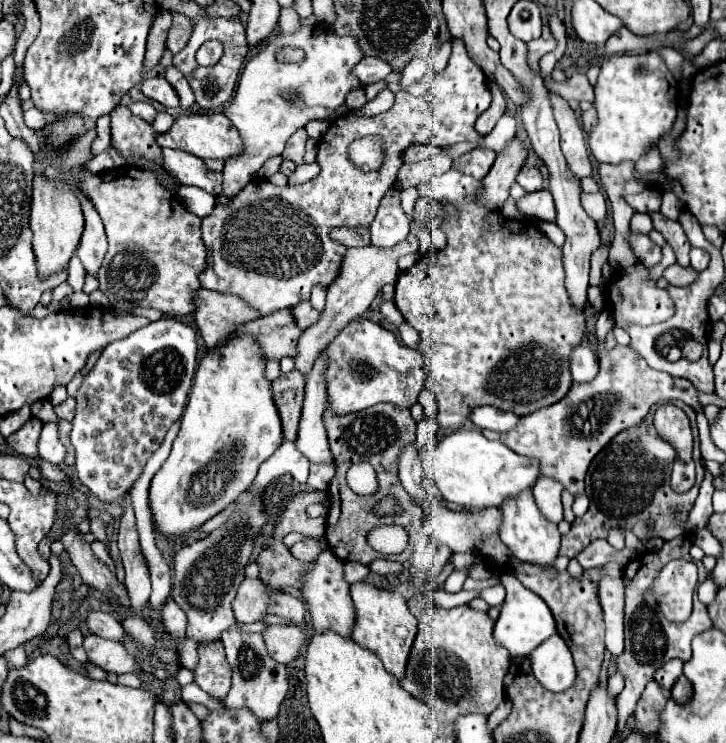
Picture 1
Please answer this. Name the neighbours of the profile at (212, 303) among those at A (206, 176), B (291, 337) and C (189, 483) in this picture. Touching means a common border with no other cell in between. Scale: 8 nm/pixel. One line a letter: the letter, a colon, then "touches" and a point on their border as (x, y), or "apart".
A: apart
B: touches (250, 320)
C: touches (225, 341)

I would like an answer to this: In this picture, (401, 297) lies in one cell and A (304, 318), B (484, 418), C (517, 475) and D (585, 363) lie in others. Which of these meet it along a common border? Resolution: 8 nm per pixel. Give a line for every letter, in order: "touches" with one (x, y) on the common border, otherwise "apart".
A: apart
B: touches (492, 406)
C: touches (457, 429)
D: touches (570, 361)

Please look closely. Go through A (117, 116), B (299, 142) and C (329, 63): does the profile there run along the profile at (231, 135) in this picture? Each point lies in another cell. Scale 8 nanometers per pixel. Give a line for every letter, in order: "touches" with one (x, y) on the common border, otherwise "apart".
A: touches (156, 141)
B: apart
C: touches (238, 133)

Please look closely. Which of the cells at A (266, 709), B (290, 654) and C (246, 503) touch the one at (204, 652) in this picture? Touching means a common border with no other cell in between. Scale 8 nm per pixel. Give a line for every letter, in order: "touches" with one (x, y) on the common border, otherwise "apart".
A: touches (229, 666)
B: apart
C: touches (208, 642)

